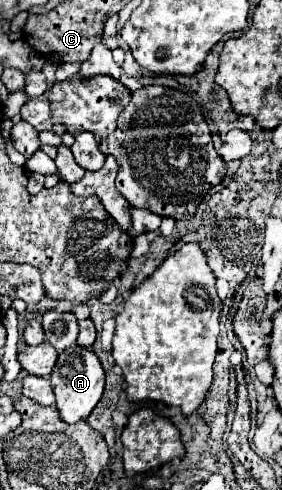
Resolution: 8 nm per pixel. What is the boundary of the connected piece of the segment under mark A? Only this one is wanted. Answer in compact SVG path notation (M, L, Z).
M72 346L60 352L56 366L52 370L50 384L56 394L56 410L58 410L60 420L64 420L66 424L74 424L78 420L86 420L90 412L94 410L94 406L98 404L98 400L102 398L104 370L98 356L92 350L82 348L82 346Z

